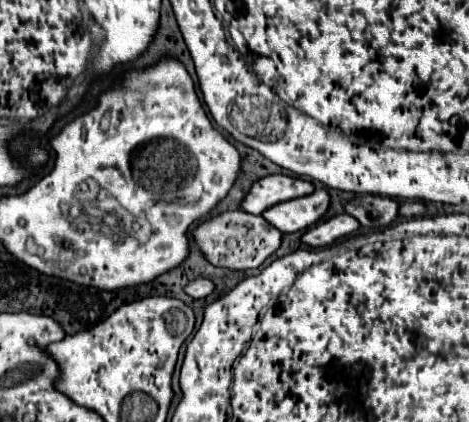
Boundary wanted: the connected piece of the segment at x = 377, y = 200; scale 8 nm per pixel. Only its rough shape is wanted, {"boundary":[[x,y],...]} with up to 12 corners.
{"boundary":[[357,196],[345,212],[363,228],[385,228],[399,216],[399,202]]}

